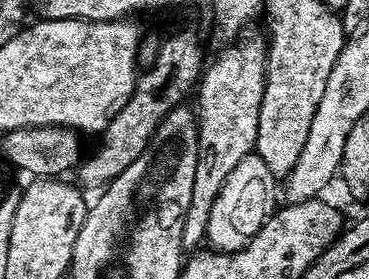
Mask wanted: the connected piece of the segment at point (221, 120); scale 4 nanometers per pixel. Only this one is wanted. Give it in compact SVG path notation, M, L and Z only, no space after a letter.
M240 35L224 46L216 62L205 68L194 93L198 153L190 207L184 216L182 231L182 239L188 247L196 247L192 245L205 240L210 207L214 207L214 199L218 199L218 191L222 191L226 175L230 175L239 160L246 159L246 155L256 148L260 104L268 72L268 42L263 36Z

